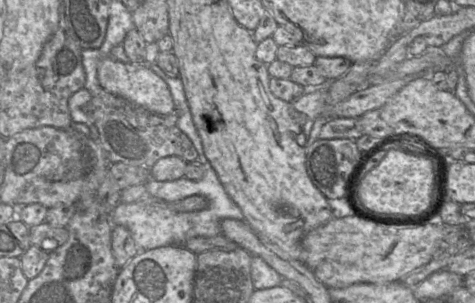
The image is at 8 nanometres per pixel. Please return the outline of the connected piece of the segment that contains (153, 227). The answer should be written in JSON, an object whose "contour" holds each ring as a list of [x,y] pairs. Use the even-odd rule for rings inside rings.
{"contour":[[[156,63],[148,65],[169,86],[175,108],[181,110],[177,127],[184,132],[194,144],[198,152],[198,160],[203,163],[205,167],[205,173],[203,178],[198,181],[190,180],[186,177],[174,181],[156,181],[153,178],[149,178],[145,183],[147,190],[146,197],[134,203],[120,202],[114,208],[109,215],[109,219],[113,225],[122,225],[130,231],[139,252],[165,245],[183,246],[187,240],[194,237],[217,236],[221,234],[220,223],[223,219],[244,220],[244,215],[240,207],[229,197],[217,173],[205,156],[202,140],[193,122],[191,109],[185,95],[181,78],[168,76]],[[193,195],[206,197],[209,201],[208,207],[200,211],[178,212],[171,206],[171,203]]]}

